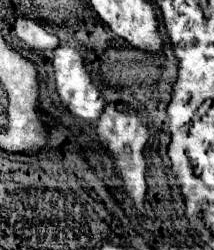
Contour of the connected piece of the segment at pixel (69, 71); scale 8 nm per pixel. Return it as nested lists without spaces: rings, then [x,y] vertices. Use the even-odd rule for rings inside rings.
[[[60,43],[54,51],[52,65],[56,93],[66,109],[86,123],[96,123],[104,111],[104,99],[92,85],[76,47],[70,43]]]

